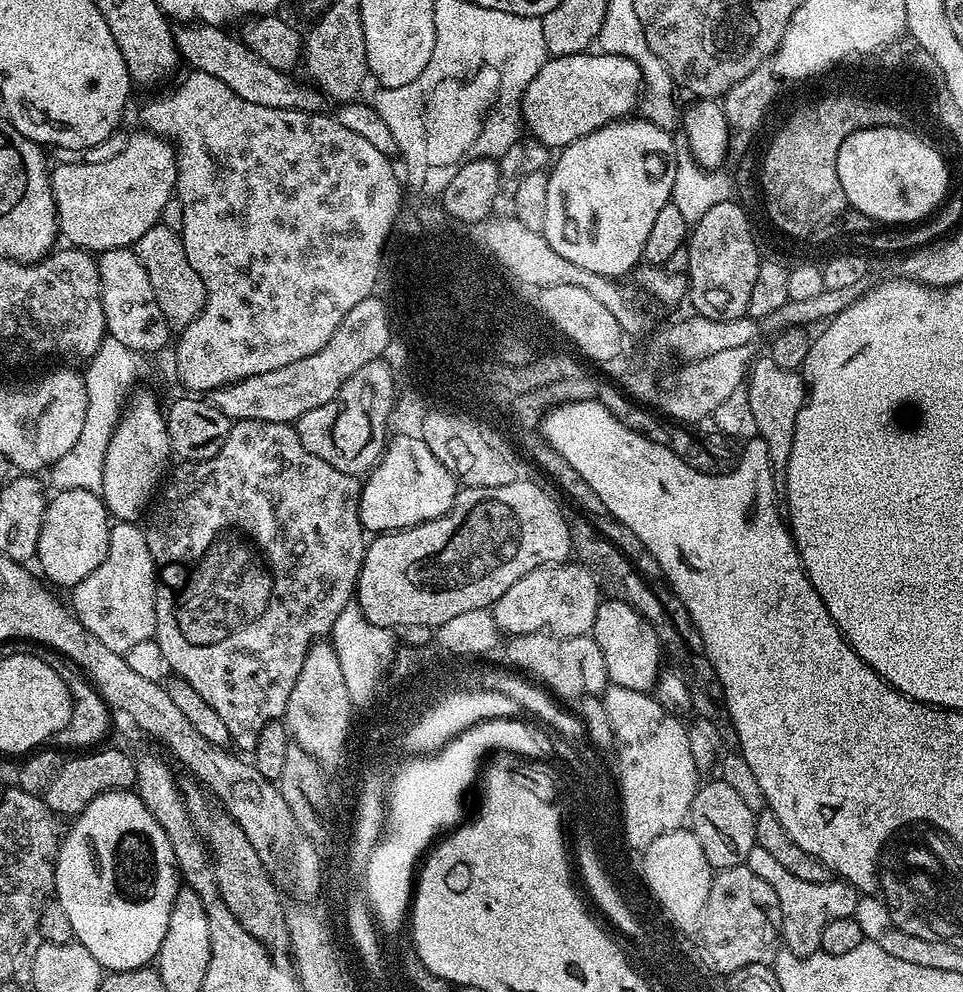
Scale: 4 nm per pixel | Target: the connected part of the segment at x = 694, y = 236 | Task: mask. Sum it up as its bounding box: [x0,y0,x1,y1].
[686,198,762,320]

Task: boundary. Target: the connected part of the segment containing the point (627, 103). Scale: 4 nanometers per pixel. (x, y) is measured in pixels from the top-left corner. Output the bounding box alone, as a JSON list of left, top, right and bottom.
[520,50,641,150]

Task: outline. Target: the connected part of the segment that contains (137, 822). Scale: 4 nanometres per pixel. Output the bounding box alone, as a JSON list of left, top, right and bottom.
[55,790,178,972]

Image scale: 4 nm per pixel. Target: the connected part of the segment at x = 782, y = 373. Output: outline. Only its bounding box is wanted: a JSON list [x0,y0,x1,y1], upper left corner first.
[746,358,806,486]

